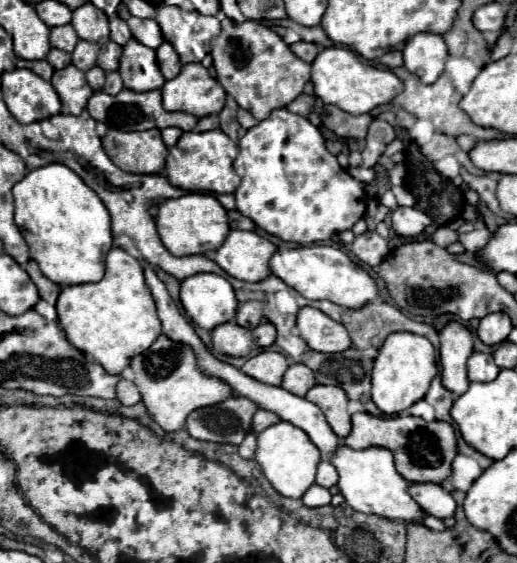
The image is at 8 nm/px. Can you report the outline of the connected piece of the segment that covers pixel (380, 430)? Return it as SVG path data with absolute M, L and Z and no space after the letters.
M355 413L351 417L353 429L345 437L345 445L351 449L367 447L387 447L395 457L395 469L411 483L439 483L451 475L451 461L457 455L455 431L449 423L443 421L423 421L421 417L373 417L369 413Z

